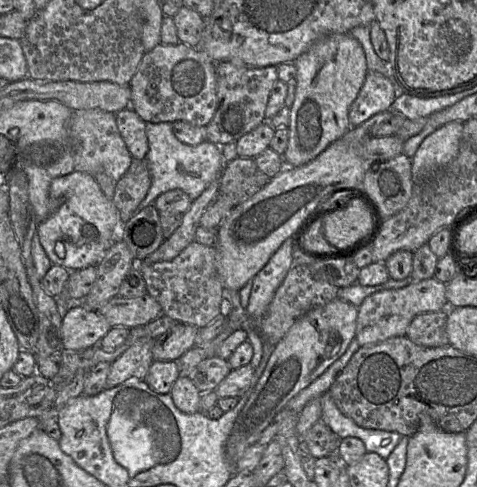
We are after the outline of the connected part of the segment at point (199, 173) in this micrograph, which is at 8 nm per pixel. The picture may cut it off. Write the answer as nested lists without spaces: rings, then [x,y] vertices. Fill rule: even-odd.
[[[167,122],[146,123],[145,131],[149,151],[145,159],[151,174],[151,186],[146,197],[139,204],[138,210],[154,206],[154,201],[159,195],[175,189],[182,190],[192,200],[195,200],[211,182],[222,177],[228,163],[222,155],[221,146],[207,140],[198,145],[182,143],[174,135],[172,124]]]

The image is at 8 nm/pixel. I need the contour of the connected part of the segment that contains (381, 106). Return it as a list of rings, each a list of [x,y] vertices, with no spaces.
[[[367,71],[364,83],[349,109],[351,126],[357,127],[372,116],[390,110],[395,99],[393,83],[378,72]]]

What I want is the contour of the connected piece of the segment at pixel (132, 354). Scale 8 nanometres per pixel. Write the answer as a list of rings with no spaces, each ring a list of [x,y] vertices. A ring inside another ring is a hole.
[[[142,338],[111,363],[106,389],[113,388],[129,378],[145,380],[153,363],[152,348],[156,339]]]

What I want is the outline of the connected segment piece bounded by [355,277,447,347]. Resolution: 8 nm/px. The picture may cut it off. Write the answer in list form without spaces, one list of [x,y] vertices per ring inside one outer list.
[[[434,277],[413,281],[399,289],[381,290],[366,297],[358,307],[355,339],[360,346],[372,345],[392,337],[406,336],[409,324],[420,313],[447,309],[446,284]]]

